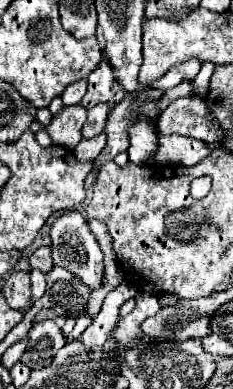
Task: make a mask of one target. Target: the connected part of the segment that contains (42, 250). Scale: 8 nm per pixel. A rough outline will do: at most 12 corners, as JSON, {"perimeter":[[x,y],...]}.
{"perimeter":[[42,246],[29,257],[31,267],[49,273],[54,266],[51,247]]}

